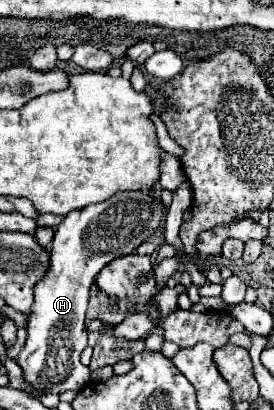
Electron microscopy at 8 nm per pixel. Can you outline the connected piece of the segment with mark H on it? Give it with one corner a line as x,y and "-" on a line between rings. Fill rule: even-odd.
125,191
115,193
97,205
87,205
87,209
77,209
67,213
61,225
55,229
55,239
49,245
51,251
51,267
39,285
35,285
35,305
29,313
27,323
27,341
17,357
19,367
23,369
23,377
39,391
63,393
67,389
79,391
89,383
89,369
79,363
81,351
87,347
87,329
85,329
85,311
89,301
89,287
93,285
97,273
113,259
133,253
143,241
147,241
165,219
167,209
161,199
155,199
149,191

